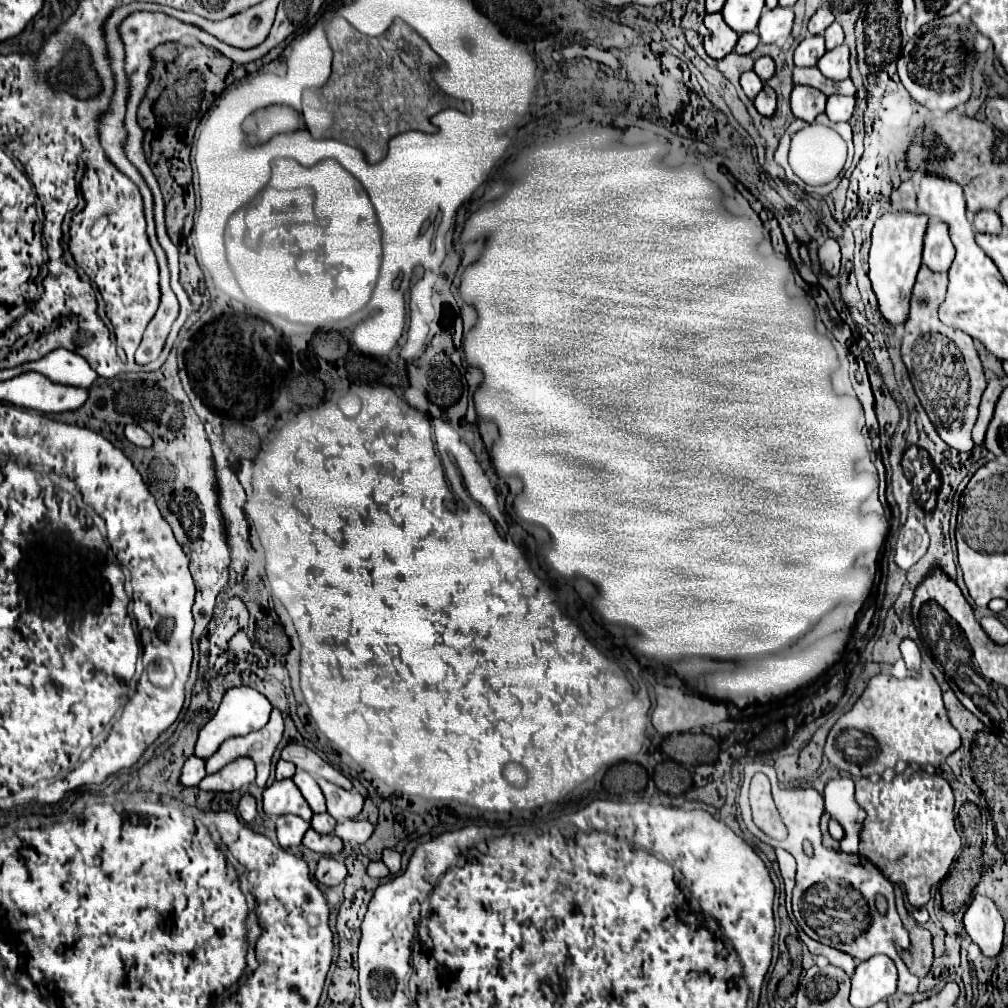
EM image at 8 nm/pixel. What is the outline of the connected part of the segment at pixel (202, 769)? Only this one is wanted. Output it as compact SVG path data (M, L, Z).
M190 756L182 768L180 782L184 786L198 786L198 782L206 776L206 760L200 760L198 756Z

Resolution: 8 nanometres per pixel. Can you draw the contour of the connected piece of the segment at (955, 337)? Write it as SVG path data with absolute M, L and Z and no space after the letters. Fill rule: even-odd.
M924 266L920 268L916 286L914 286L914 294L916 294L916 300L920 300L920 296L928 296L928 304L920 306L920 304L916 304L916 300L910 302L912 308L908 314L908 322L904 324L906 332L904 332L904 340L902 340L902 360L910 374L914 392L920 398L922 408L926 410L938 436L950 448L968 452L974 446L970 432L972 432L972 426L978 416L978 404L980 404L980 396L986 388L986 378L984 378L984 370L982 370L982 364L976 354L972 338L960 330L944 326L938 320L936 310L938 310L940 302L944 300L946 284L948 284L946 272L934 274Z

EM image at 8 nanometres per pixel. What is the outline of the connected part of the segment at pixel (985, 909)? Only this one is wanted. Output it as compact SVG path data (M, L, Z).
M984 894L974 896L964 914L964 928L968 936L980 946L984 956L994 958L1002 950L1004 918L988 896Z

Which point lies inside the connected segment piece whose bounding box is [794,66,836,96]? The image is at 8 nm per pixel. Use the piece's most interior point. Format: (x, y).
(813, 77)

